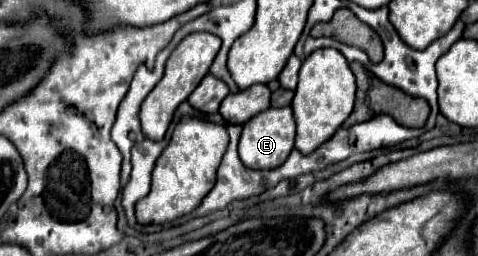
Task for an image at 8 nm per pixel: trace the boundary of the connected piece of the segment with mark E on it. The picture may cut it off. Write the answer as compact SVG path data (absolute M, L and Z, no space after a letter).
M269 107L243 125L239 141L239 157L249 169L275 169L285 163L295 141L295 119L291 107Z

